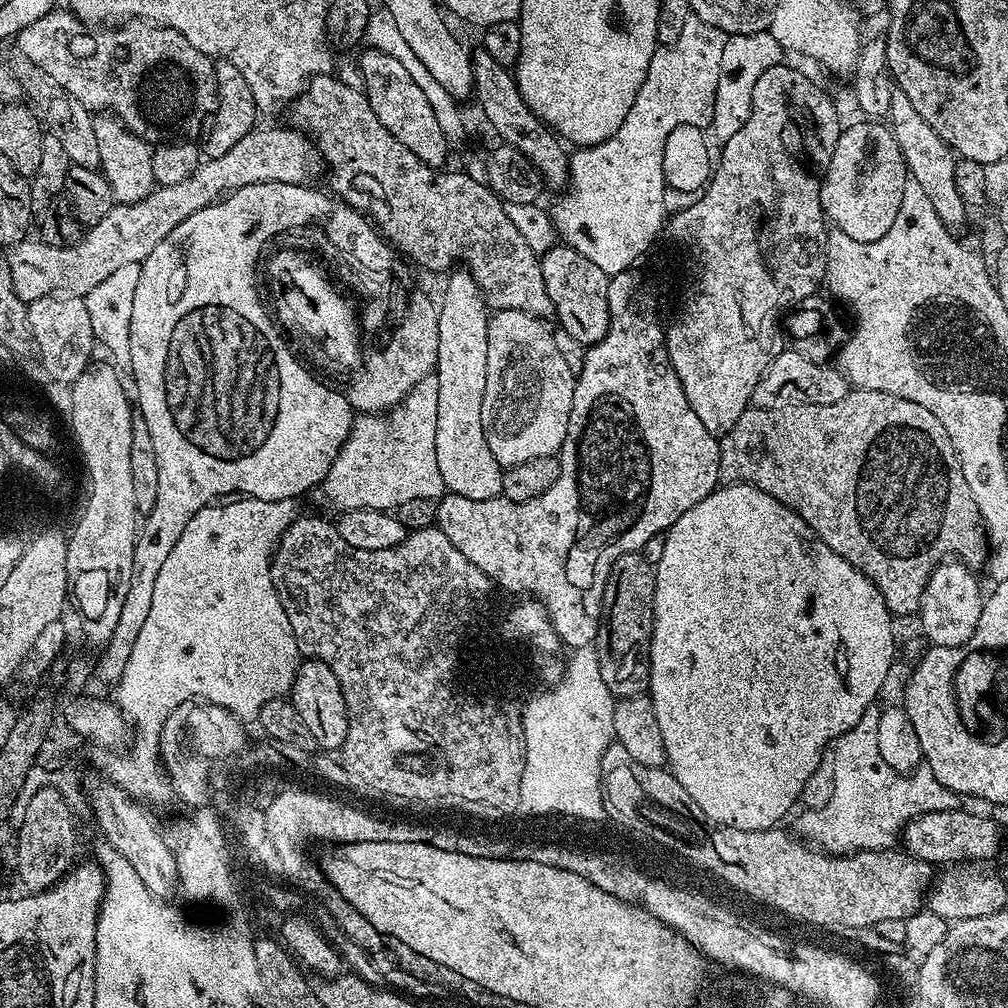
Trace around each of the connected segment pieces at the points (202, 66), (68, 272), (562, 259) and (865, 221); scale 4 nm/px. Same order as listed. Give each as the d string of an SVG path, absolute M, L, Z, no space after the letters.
M60 11L47 12L38 18L38 22L30 22L30 26L15 36L14 44L20 51L17 53L23 59L34 66L42 66L46 74L62 86L62 90L74 94L74 98L78 98L78 102L82 102L89 112L111 113L150 146L201 135L206 121L216 111L216 64L213 57L202 54L202 50L194 50L194 46L190 46L178 30L165 24L153 24L150 20L126 20L115 26L89 30L85 21L77 18L72 11Z
M291 126L252 128L250 134L246 134L246 138L238 141L231 150L226 150L222 158L201 162L186 182L157 186L149 196L133 204L113 203L110 214L106 214L102 222L91 225L76 244L59 248L45 244L39 238L25 238L11 245L6 255L14 290L25 302L60 293L85 297L114 270L127 263L142 263L150 250L154 250L154 246L174 230L174 226L186 222L190 214L216 203L225 193L266 182L305 183L315 160L318 160L317 153L305 133Z
M567 246L552 248L540 256L542 278L546 278L546 290L556 311L555 319L560 320L564 332L581 346L596 344L606 338L610 326L610 298L608 297L609 277L590 258L582 258L578 250Z
M884 122L864 123L868 124L852 124L849 128L847 125L841 131L820 182L820 201L827 223L835 231L850 234L854 242L878 242L878 238L882 238L882 234L894 226L894 218L898 218L898 206L902 206L902 194L906 194L906 182L910 177L891 127Z

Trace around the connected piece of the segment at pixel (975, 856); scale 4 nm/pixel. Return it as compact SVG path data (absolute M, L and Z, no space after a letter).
M957 806L950 810L922 814L911 820L902 833L902 848L908 855L933 866L955 866L961 862L988 862L1000 852L1000 828L988 816L963 812Z

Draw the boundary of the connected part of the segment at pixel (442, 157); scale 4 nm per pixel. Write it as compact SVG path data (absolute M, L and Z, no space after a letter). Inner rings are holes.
M365 47L365 52L360 56L360 80L364 97L370 102L374 114L378 114L378 122L410 150L426 166L437 170L443 169L448 160L448 149L450 143L442 134L442 126L438 126L438 118L434 118L434 110L430 106L430 98L410 78L406 66L398 62L398 58L390 58L390 54L379 52L377 48ZM364 83L364 84L363 84Z

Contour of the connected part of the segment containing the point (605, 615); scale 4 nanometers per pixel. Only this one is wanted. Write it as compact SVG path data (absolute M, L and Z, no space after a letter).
M643 551L622 554L622 558L614 562L604 587L604 607L594 647L602 678L617 698L647 693L650 682L648 644L652 639L655 589L656 569L650 562L646 562Z

